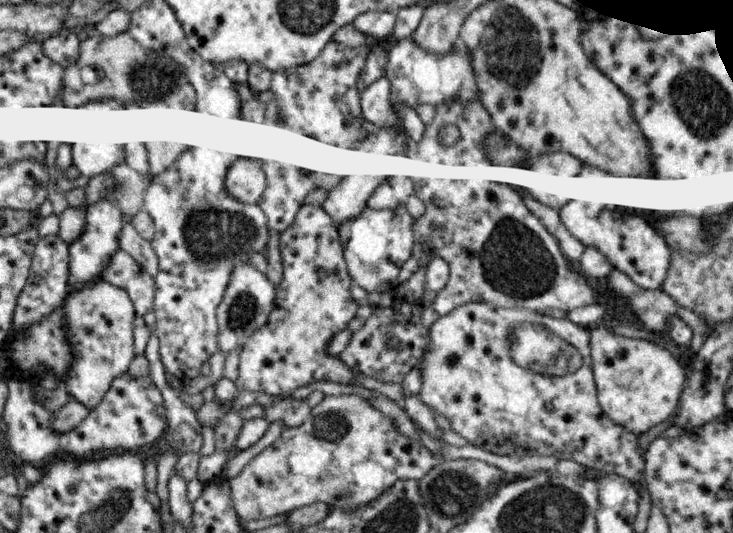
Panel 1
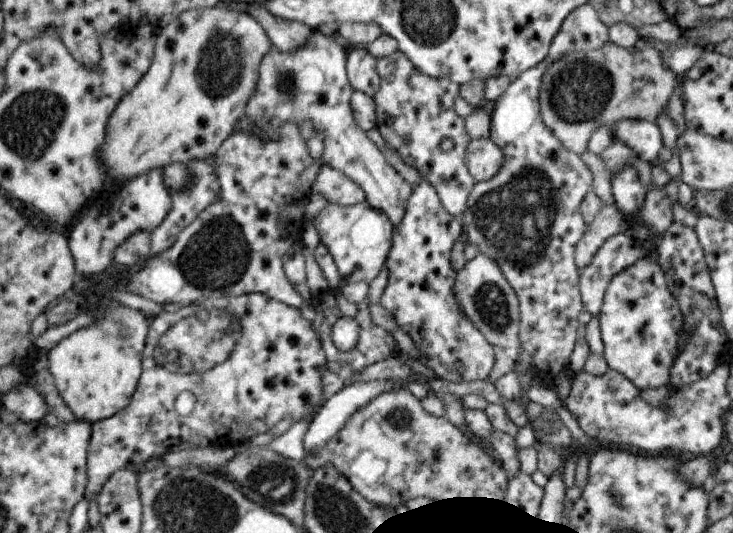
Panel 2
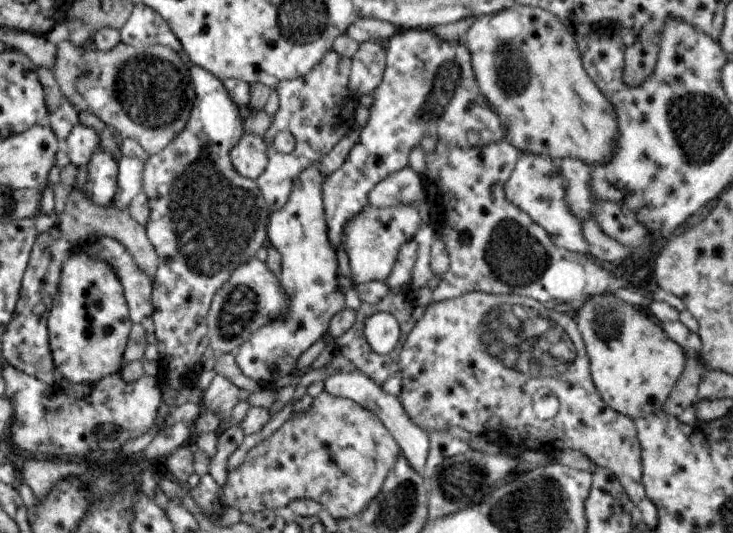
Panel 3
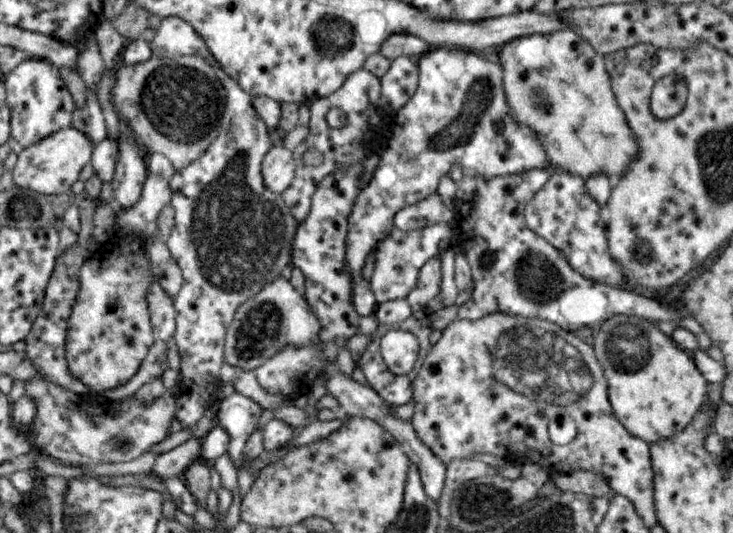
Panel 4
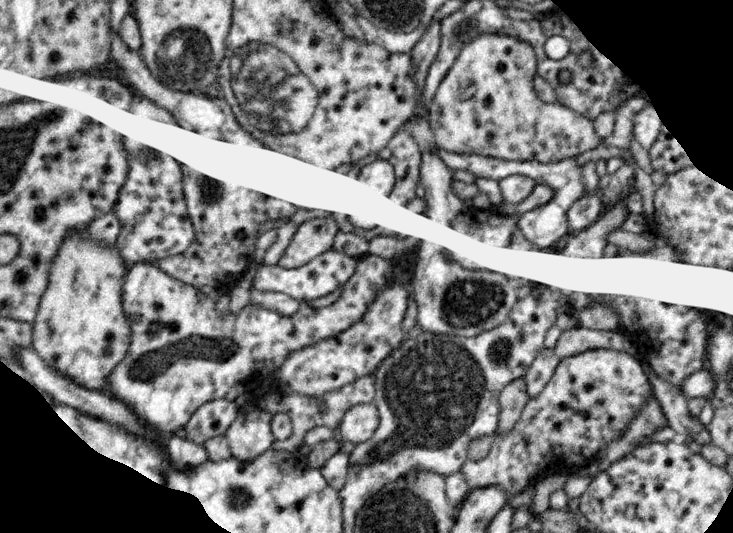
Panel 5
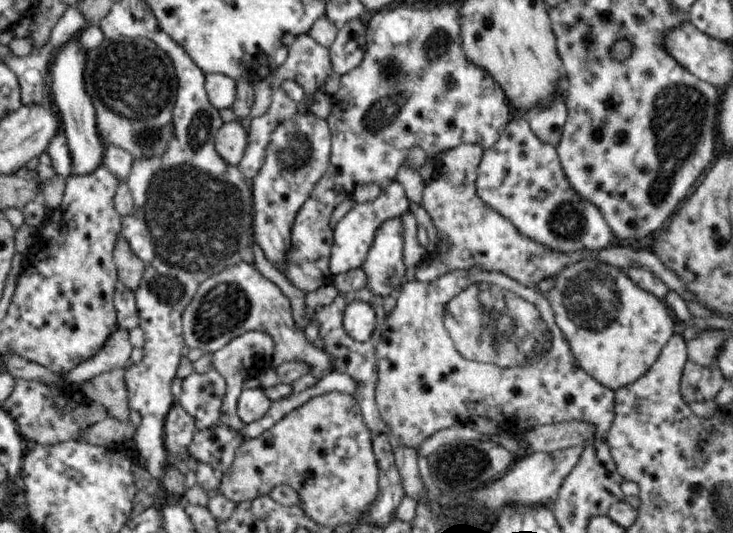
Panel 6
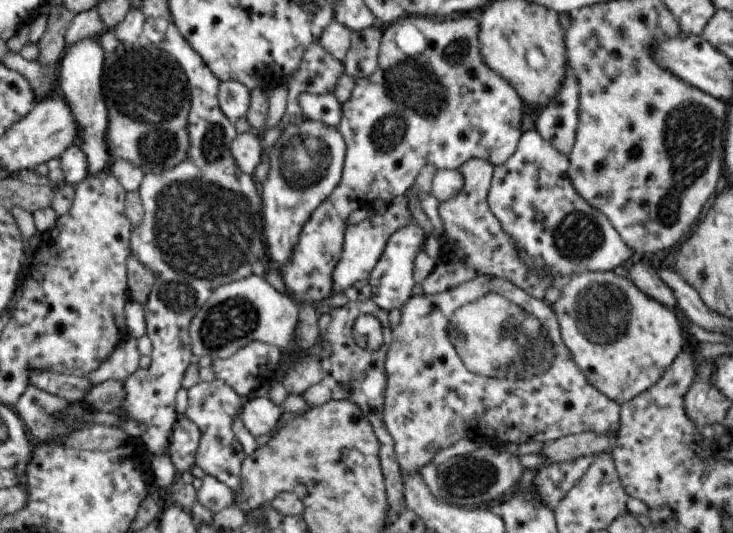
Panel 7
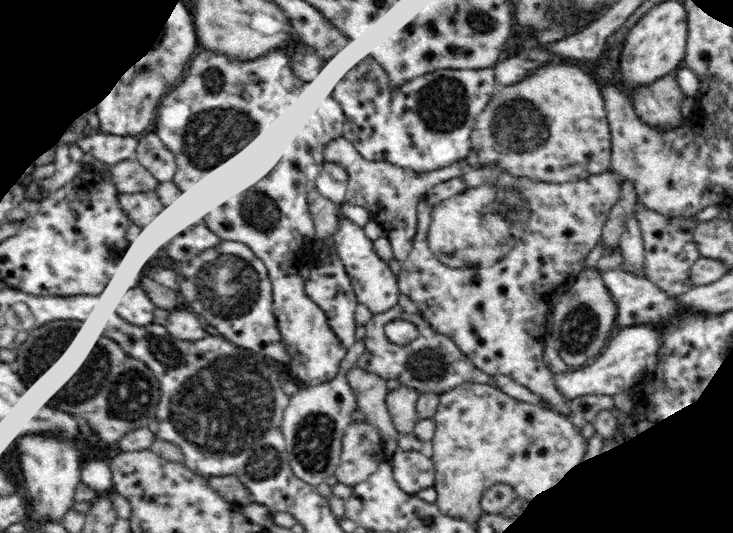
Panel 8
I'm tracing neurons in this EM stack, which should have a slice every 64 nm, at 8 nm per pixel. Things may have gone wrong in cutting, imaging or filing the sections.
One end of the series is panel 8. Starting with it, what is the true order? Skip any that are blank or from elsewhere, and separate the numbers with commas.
8, 7, 6, 5, 4, 3, 2, 1

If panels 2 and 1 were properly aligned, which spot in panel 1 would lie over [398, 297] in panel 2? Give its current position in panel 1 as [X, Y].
[333, 307]

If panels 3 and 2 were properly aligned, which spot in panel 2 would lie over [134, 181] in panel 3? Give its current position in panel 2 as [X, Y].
[598, 181]

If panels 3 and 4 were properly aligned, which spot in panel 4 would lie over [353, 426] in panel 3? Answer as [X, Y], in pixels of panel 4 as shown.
[372, 446]

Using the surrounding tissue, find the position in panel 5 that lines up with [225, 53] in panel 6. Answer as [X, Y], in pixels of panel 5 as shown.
[311, 495]

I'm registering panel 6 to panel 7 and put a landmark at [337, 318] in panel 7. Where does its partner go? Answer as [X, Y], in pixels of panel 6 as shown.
[326, 307]

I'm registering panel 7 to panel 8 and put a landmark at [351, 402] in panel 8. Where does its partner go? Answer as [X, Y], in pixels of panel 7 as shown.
[279, 331]

